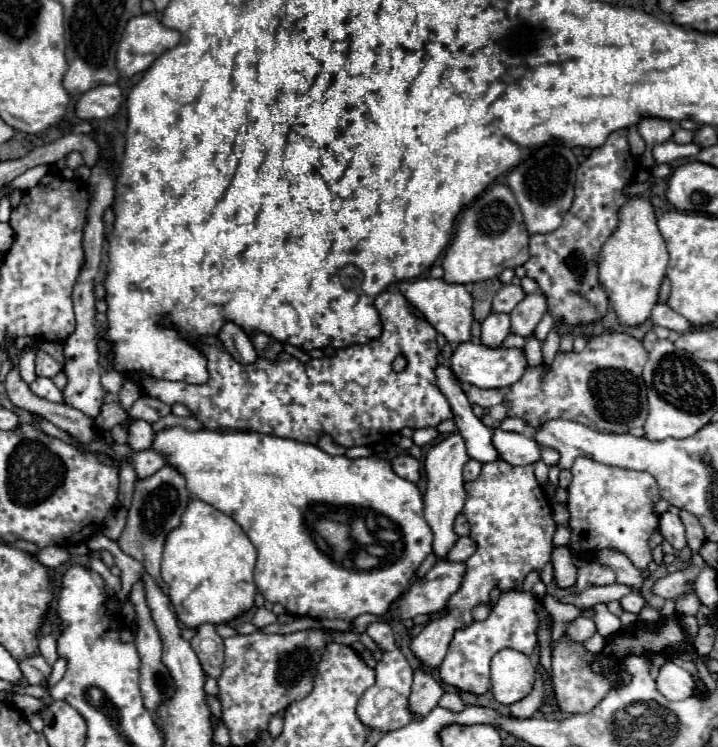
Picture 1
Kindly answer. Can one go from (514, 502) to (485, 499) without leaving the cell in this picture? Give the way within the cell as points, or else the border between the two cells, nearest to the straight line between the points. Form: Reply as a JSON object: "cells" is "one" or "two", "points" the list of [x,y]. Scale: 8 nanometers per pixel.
{"cells":"one","points":[[489,495]]}

